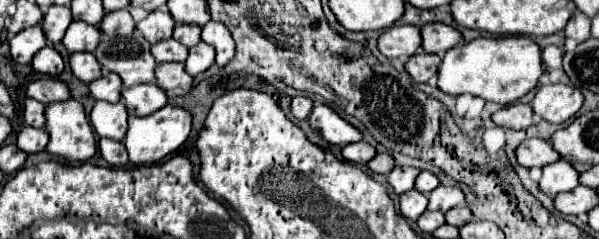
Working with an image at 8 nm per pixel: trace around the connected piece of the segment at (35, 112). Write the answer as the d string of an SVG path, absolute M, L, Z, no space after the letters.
M26 99L24 101L24 123L30 125L30 127L36 127L36 129L42 129L44 127L44 105L34 101L34 99Z

